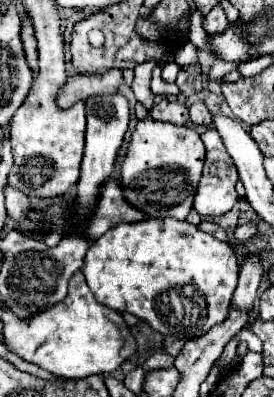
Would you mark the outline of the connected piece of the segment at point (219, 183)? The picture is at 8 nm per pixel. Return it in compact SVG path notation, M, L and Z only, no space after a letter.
M208 129L206 133L202 133L202 141L206 147L206 161L192 209L200 217L220 217L228 213L238 201L234 189L238 181L236 165L224 151L224 143L220 143L220 135L216 135L216 129Z

